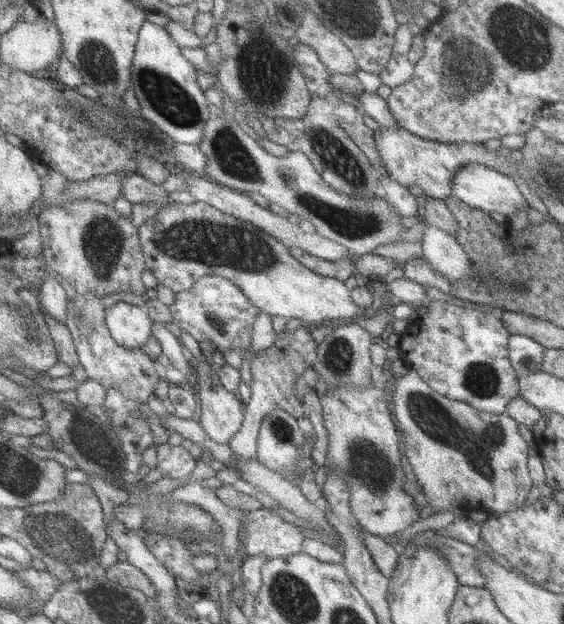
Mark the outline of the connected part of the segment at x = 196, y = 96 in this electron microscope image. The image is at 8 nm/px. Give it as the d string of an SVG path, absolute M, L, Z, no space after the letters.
M144 21L137 32L137 40L133 45L133 57L130 66L129 85L133 87L135 98L139 104L139 114L146 121L152 122L167 138L175 143L197 145L204 138L204 124L210 119L208 101L199 90L196 75L198 71L183 57L176 43L163 28L149 21Z

